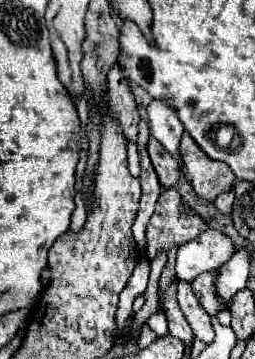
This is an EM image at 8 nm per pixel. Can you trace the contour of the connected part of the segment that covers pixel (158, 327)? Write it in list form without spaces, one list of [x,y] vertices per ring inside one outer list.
[[[158,311],[149,317],[146,324],[158,337],[162,337],[169,333],[167,318],[162,311]]]

